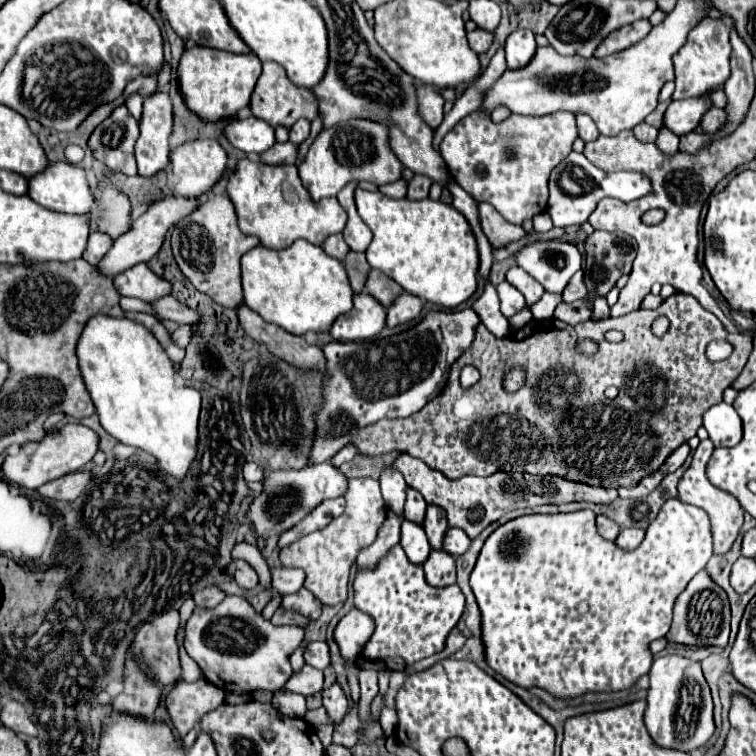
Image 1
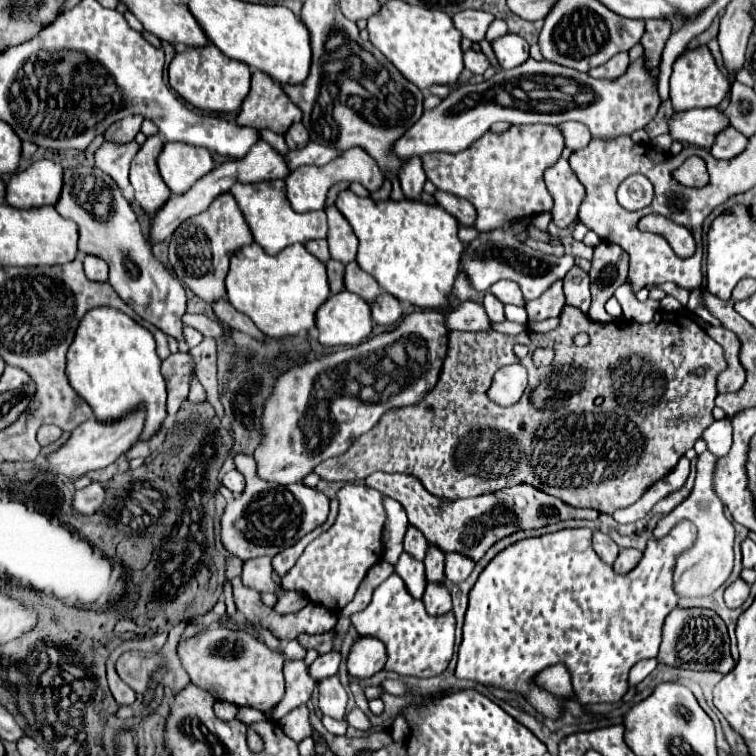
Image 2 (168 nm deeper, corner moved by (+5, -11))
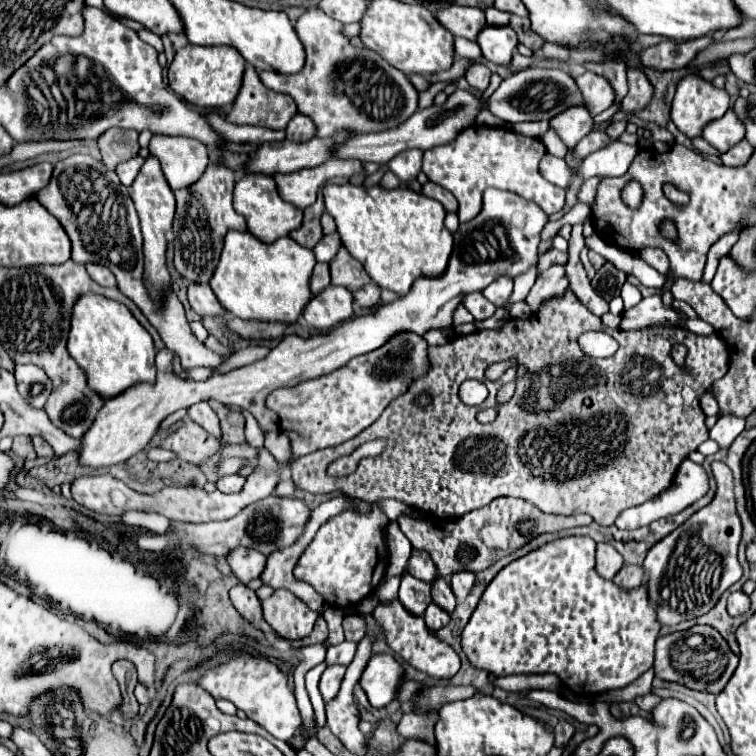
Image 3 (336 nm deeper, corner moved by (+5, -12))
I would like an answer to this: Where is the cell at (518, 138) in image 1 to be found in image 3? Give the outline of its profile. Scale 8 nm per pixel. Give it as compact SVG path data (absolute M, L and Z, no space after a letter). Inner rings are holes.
M470 126L452 144L426 150L422 160L422 170L430 182L450 190L460 208L460 222L470 222L482 210L482 192L492 186L500 190L510 190L530 202L536 202L548 216L564 208L564 190L546 182L538 172L538 162L546 154L546 146L538 138L522 136L510 128L486 128Z

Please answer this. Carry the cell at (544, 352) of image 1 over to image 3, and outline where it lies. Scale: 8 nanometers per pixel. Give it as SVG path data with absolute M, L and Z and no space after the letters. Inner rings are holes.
M566 290L562 298L546 302L542 310L532 314L528 320L508 320L498 330L462 334L448 340L444 346L430 346L430 364L430 374L416 380L406 396L390 402L380 418L354 440L298 458L292 464L292 480L298 484L298 488L312 494L340 490L346 496L354 496L364 502L394 498L440 518L458 518L474 508L490 504L490 500L498 496L520 496L542 508L542 512L558 512L564 516L590 514L600 526L612 526L622 510L640 506L670 488L678 466L688 458L690 452L708 440L700 396L728 372L728 350L718 334L698 336L682 326L654 326L628 332L606 328L598 316L588 312L588 308L570 290ZM592 330L606 332L618 340L618 350L608 358L592 358L584 354L578 338ZM674 344L684 344L688 348L686 368L690 372L686 374L678 372L680 368L670 356ZM512 356L518 360L518 364L528 368L528 374L518 382L514 398L500 406L496 420L490 424L480 424L476 414L484 408L496 406L496 392L504 384L516 380L516 366L510 366L496 382L484 380L484 370L490 364L510 360ZM626 370L666 370L666 374L658 382L648 384L642 378L626 380ZM468 378L482 380L490 390L488 398L480 406L466 406L458 398L458 388ZM420 394L430 396L430 404L418 406L416 398ZM650 396L656 396L656 404L646 402ZM378 438L386 440L386 448L380 456L362 458L356 472L350 476L326 476L326 466L332 460L348 456L364 442Z

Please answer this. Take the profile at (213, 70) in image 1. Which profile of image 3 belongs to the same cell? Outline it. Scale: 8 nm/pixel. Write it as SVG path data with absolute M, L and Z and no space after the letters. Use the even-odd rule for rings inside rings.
M186 44L180 48L168 68L168 84L170 88L182 96L186 102L196 104L200 108L222 108L232 104L240 92L244 76L244 60L234 52L234 48L206 48Z

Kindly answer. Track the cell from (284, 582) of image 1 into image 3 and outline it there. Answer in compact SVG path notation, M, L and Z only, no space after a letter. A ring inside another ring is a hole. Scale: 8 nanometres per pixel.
M236 548L234 552L230 552L226 560L242 584L248 584L260 578L266 566L266 556L262 556L260 552L254 552L252 548Z

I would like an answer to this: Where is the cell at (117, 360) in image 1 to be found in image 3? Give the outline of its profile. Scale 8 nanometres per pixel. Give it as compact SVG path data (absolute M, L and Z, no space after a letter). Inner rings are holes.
M98 294L82 296L78 306L74 306L70 326L68 352L84 370L90 390L94 390L104 400L122 394L134 384L156 382L156 348L152 336L124 304Z

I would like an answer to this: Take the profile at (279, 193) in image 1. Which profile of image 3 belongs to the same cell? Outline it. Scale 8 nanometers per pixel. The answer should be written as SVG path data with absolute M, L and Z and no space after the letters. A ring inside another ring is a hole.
M242 176L234 186L234 208L246 218L248 232L266 244L272 244L278 238L288 236L292 230L298 230L304 218L302 210L282 202L272 176Z

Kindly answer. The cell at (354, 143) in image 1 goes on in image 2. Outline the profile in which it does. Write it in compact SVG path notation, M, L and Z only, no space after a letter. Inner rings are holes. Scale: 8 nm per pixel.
M352 147L348 151L344 151L338 159L330 161L328 165L316 167L316 165L302 165L298 169L294 169L288 177L286 177L286 197L292 205L294 211L304 213L304 211L312 211L312 209L322 209L324 201L326 201L326 193L332 185L340 183L340 181L358 181L362 183L368 191L376 191L380 189L382 181L384 181L384 173L380 171L378 163L374 163L374 159L370 159L370 155L360 149L360 147Z

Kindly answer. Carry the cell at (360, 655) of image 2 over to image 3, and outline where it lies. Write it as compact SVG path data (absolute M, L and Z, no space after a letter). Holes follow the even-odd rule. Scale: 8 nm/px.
M372 654L370 656L370 660L368 660L368 664L360 676L360 686L366 692L372 708L382 708L394 700L396 686L400 684L400 674L402 674L400 664L390 654Z

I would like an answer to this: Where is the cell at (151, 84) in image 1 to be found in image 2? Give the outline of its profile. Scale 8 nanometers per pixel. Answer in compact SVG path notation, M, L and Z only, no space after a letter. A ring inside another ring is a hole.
M130 115L130 117L122 119L122 121L112 123L104 131L104 139L114 141L114 143L130 143L138 135L140 125L142 125L142 117L140 115Z

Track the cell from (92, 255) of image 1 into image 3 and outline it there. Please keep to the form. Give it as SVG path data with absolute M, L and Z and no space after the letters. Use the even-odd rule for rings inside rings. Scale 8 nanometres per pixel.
M88 262L88 264L86 264L86 270L88 270L90 278L92 278L94 282L98 282L100 286L116 286L116 278L114 278L114 274L112 274L106 266Z

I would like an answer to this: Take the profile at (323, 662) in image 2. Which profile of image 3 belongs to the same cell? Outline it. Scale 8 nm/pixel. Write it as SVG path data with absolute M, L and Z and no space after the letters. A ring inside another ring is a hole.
M342 642L338 646L332 646L326 652L326 664L328 666L334 666L334 664L348 666L350 660L354 658L354 652L356 652L356 644L354 642Z

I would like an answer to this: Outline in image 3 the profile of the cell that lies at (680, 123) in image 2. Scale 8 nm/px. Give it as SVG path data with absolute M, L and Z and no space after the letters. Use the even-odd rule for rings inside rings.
M730 108L722 118L710 120L702 128L702 138L716 150L726 152L726 148L732 148L738 140L744 138L744 124L738 120L734 110Z

